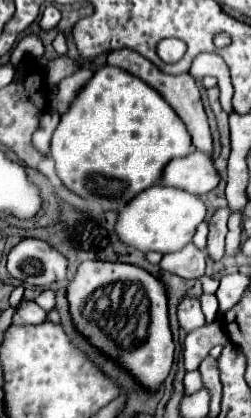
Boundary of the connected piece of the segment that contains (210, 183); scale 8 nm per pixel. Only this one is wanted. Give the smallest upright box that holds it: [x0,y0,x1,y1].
[160,151,218,195]

